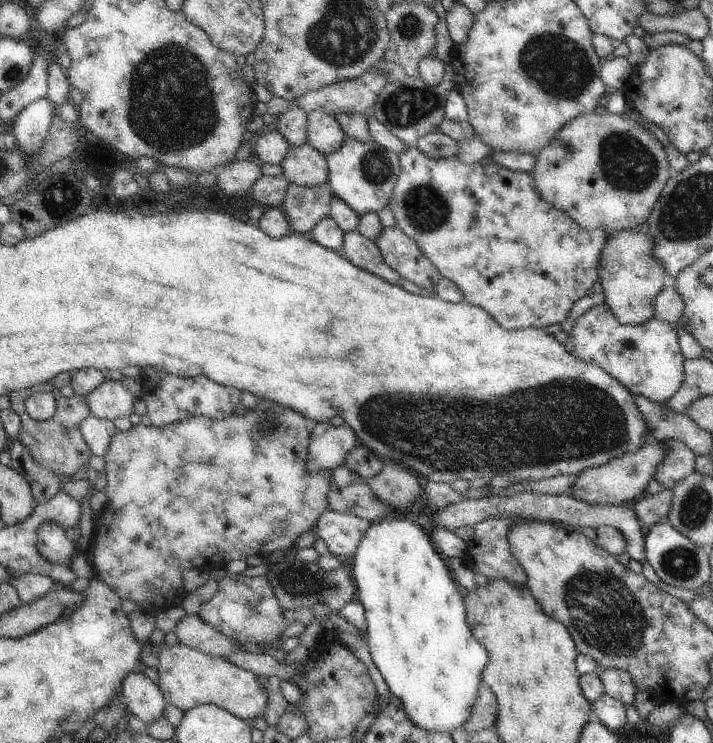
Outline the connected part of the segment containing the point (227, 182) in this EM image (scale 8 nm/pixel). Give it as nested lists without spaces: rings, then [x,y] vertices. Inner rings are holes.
[[[232,161],[218,169],[215,188],[228,196],[242,197],[250,187],[260,178],[261,166],[255,161]]]

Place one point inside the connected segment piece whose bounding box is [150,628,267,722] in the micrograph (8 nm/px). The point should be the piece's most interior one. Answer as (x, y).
(187, 677)

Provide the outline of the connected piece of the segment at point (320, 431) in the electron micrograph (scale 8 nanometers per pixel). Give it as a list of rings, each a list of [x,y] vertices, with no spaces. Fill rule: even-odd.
[[[330,421],[317,422],[310,433],[305,467],[310,474],[334,472],[345,464],[347,456],[358,443],[356,433],[348,424],[337,428]]]

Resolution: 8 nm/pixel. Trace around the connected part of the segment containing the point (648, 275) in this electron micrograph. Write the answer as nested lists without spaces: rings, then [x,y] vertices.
[[[639,230],[610,231],[599,258],[599,280],[604,292],[604,304],[614,313],[618,322],[626,325],[639,325],[654,317],[655,298],[660,291],[670,282],[667,270],[663,268],[662,261],[655,260],[655,242],[650,234]]]

